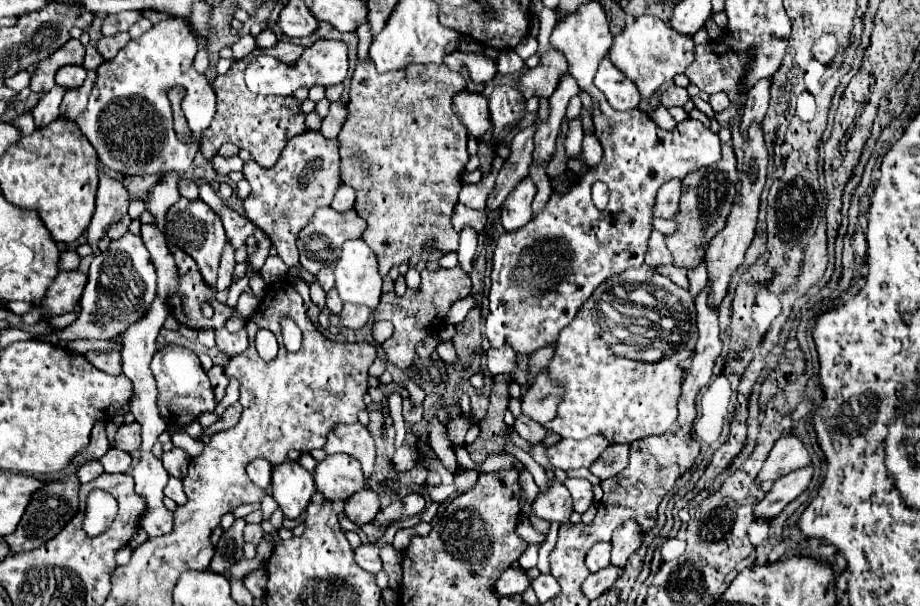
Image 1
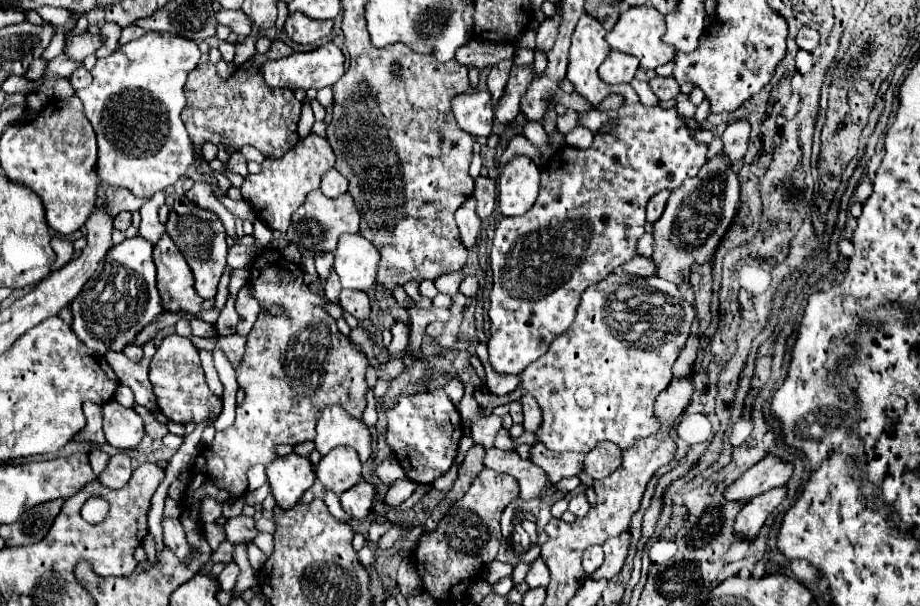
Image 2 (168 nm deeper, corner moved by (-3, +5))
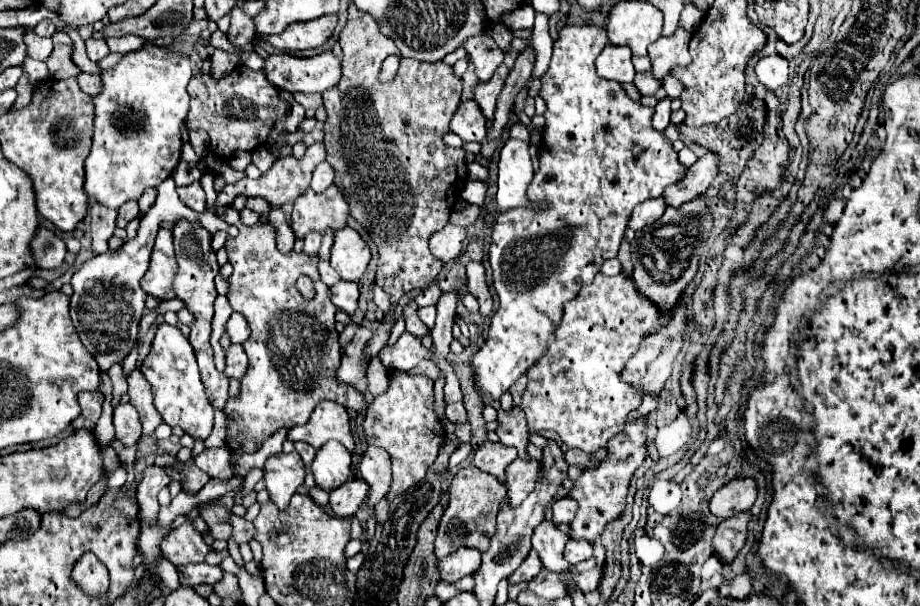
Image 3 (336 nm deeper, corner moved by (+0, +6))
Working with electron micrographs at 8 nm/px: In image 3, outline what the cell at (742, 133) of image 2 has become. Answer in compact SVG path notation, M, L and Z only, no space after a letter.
M715 152L705 154L703 158L699 158L685 174L685 178L673 186L669 186L663 192L663 198L669 206L681 206L689 200L693 200L695 196L703 194L709 184L717 178L719 174L719 162L721 158Z

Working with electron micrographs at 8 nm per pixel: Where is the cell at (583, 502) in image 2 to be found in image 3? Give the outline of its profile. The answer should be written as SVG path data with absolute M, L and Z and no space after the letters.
M563 496L553 504L553 522L569 524L575 518L575 512L577 512L577 502L573 502L573 498L569 496Z

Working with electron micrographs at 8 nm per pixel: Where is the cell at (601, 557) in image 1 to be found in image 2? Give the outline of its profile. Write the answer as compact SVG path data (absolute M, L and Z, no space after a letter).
M588 547L582 555L582 569L586 571L586 575L592 575L592 571L596 571L596 567L600 567L604 555L602 555L602 547Z

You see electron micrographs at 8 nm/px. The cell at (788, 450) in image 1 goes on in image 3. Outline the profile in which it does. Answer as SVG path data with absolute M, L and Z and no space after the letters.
M733 478L713 494L709 510L719 518L731 518L737 512L749 510L757 494L759 490L753 478Z

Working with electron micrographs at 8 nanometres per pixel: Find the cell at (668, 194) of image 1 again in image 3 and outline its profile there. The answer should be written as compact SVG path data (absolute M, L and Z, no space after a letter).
M653 198L649 202L641 202L641 206L637 206L631 214L629 228L641 230L645 226L651 226L653 222L657 222L657 218L661 218L663 212L665 212L665 198Z

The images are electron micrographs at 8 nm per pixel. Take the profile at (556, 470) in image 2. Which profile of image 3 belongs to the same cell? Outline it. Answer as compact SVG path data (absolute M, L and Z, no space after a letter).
M517 458L515 462L511 462L511 466L507 468L507 496L505 496L505 500L511 506L517 506L533 490L537 482L537 470L541 470L541 458L529 460Z

